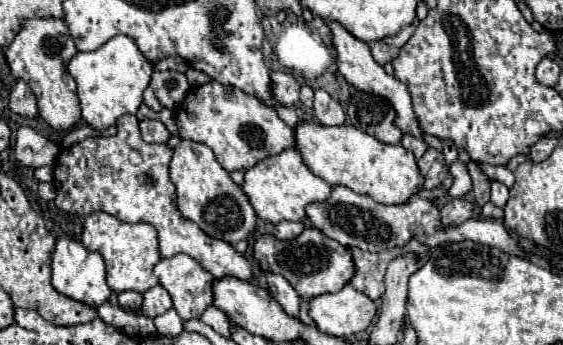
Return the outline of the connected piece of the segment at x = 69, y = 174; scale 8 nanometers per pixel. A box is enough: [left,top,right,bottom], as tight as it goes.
[54,115,254,281]

